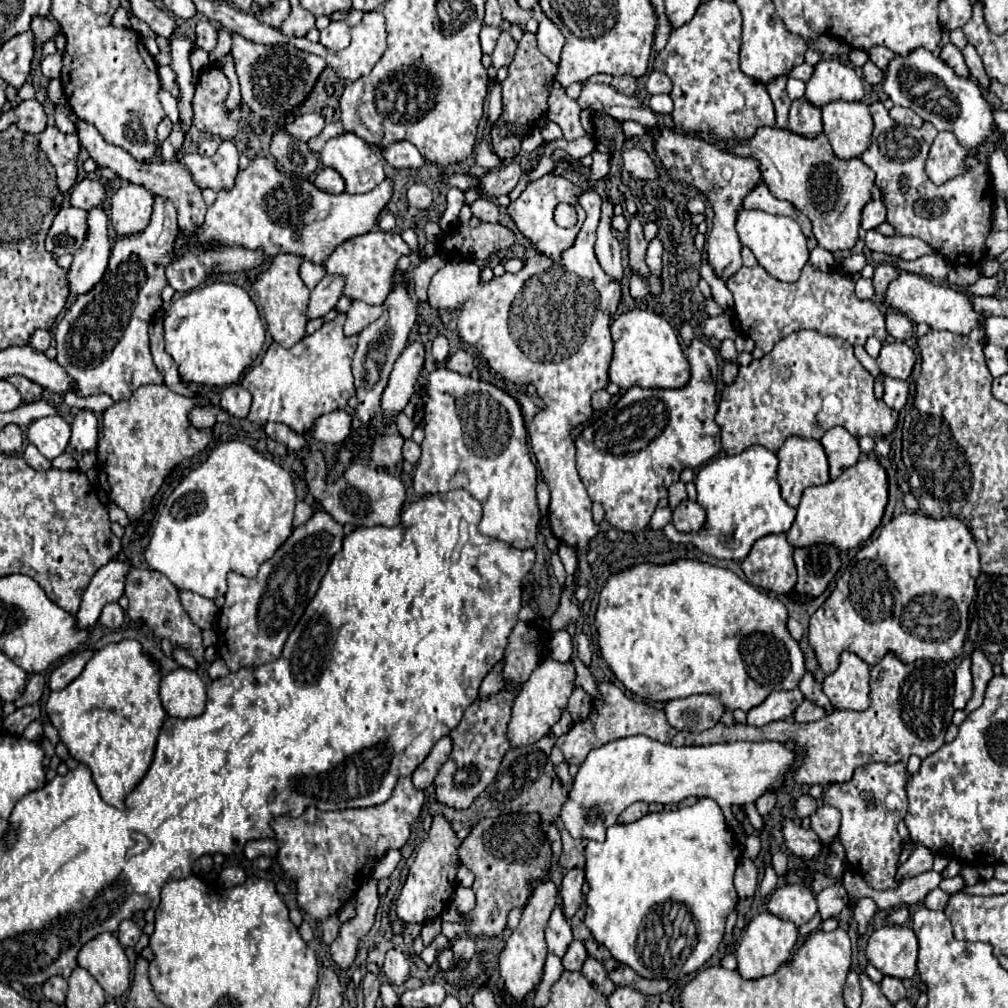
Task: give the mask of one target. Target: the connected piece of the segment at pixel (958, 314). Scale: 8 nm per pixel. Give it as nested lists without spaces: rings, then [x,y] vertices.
[[[901,272],[899,278],[891,282],[891,288],[887,288],[885,294],[885,302],[915,324],[929,324],[933,330],[949,330],[959,336],[967,336],[971,330],[985,326],[987,320],[987,314],[977,312],[965,292],[947,284],[935,284],[933,280],[911,272]]]

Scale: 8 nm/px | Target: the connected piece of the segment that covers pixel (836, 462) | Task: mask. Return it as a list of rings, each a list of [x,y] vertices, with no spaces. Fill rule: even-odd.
[[[841,426],[831,428],[821,438],[821,444],[823,444],[825,454],[829,458],[829,476],[831,476],[831,480],[835,480],[845,468],[853,466],[859,460],[859,456],[861,456],[857,438],[851,436]]]

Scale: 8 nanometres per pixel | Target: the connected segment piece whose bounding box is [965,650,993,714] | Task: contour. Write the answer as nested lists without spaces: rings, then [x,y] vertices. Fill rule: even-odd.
[[[975,650],[975,652],[971,654],[971,660],[973,660],[971,670],[973,670],[973,688],[975,688],[975,690],[973,690],[973,698],[967,702],[967,708],[965,708],[965,712],[967,712],[967,714],[969,714],[969,712],[973,712],[973,710],[977,710],[977,708],[983,704],[985,688],[987,688],[989,680],[993,678],[991,664],[989,664],[989,660],[985,658],[985,654],[983,654],[983,652]]]

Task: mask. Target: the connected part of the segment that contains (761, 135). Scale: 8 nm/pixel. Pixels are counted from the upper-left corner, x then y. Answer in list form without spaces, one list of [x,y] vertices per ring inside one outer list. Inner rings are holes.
[[[759,128],[749,140],[727,140],[725,152],[733,152],[741,158],[755,158],[759,162],[761,180],[769,192],[779,200],[791,202],[811,220],[813,236],[821,248],[839,252],[855,246],[859,240],[861,212],[871,200],[875,182],[875,172],[871,172],[859,158],[839,160],[825,134],[807,140],[779,128]]]

